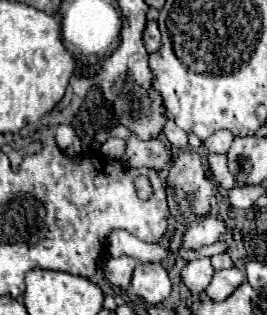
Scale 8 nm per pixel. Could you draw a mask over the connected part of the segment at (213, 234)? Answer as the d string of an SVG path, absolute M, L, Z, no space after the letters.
M206 216L198 222L192 222L184 234L186 248L200 248L206 244L214 244L226 232L226 224L218 216Z

